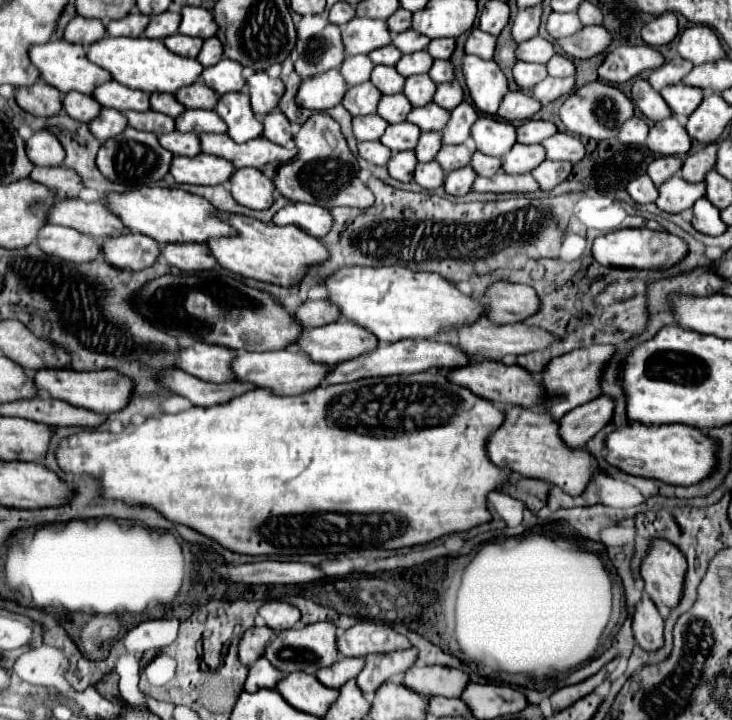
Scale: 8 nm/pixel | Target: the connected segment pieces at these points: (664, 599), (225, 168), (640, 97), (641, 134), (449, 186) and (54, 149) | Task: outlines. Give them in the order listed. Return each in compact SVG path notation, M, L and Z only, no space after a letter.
M653 541L649 557L645 557L645 565L641 565L641 577L645 581L645 593L657 607L673 609L679 605L685 573L685 557L681 557L673 545Z
M199 153L197 157L175 157L171 165L171 175L177 183L193 185L221 185L227 183L235 167L227 159L217 155Z
M635 79L633 83L633 103L635 107L641 109L641 113L647 119L653 121L663 121L667 117L671 117L671 109L669 105L663 101L663 97L645 81L645 79Z
M633 117L633 119L625 121L625 125L621 127L619 139L627 145L641 145L647 139L647 133L649 133L649 125L643 119Z
M471 167L455 169L455 171L447 173L445 191L449 195L467 195L471 191L471 185L473 185L475 179L477 179L477 173Z
M37 131L27 141L27 157L37 167L57 167L63 163L65 151L57 141L57 137L45 131Z

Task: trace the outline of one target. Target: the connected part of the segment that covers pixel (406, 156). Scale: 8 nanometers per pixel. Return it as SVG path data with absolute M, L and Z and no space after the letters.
M401 151L397 155L391 157L387 169L389 169L389 175L397 181L403 181L403 183L409 183L413 179L413 173L415 173L415 165L417 165L417 157L415 157L415 151Z

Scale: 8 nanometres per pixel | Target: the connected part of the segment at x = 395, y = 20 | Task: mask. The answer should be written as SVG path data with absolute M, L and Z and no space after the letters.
M397 9L397 13L393 13L389 19L387 19L387 25L389 25L389 31L391 33L401 33L401 31L407 31L411 27L411 15L409 11L405 9Z

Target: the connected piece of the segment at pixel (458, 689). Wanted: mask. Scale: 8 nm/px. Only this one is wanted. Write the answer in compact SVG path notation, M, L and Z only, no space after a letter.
M429 665L429 667L413 667L405 673L403 683L421 693L421 695L441 695L441 697L461 697L463 689L469 683L469 675L459 669Z

